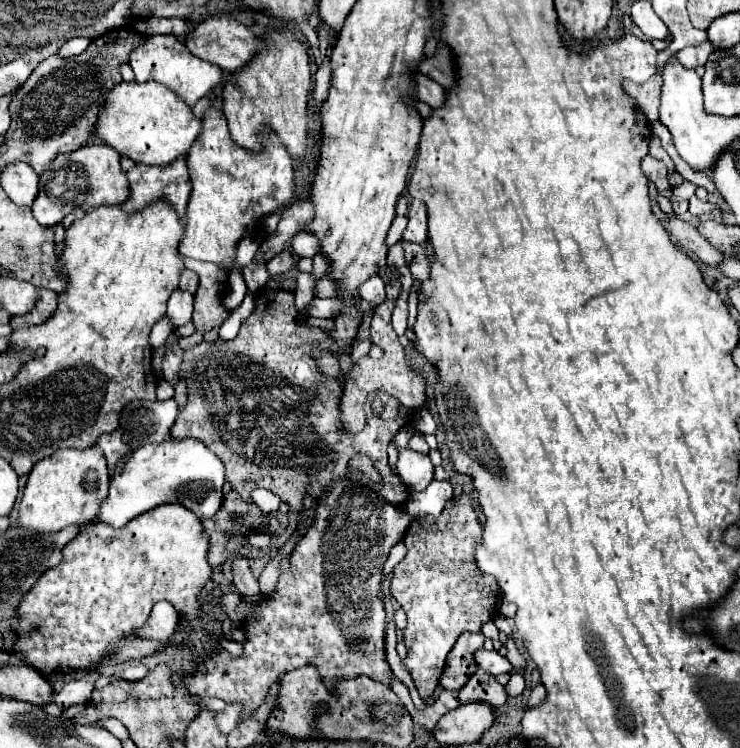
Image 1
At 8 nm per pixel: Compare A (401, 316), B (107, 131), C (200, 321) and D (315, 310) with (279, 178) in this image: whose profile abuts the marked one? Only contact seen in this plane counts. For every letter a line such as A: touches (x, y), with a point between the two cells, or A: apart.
A: apart
B: touches (196, 138)
C: touches (201, 261)
D: apart

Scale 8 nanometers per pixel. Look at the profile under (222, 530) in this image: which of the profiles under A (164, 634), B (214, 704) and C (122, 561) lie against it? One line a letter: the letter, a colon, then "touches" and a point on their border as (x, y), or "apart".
A: apart
B: apart
C: touches (208, 543)

